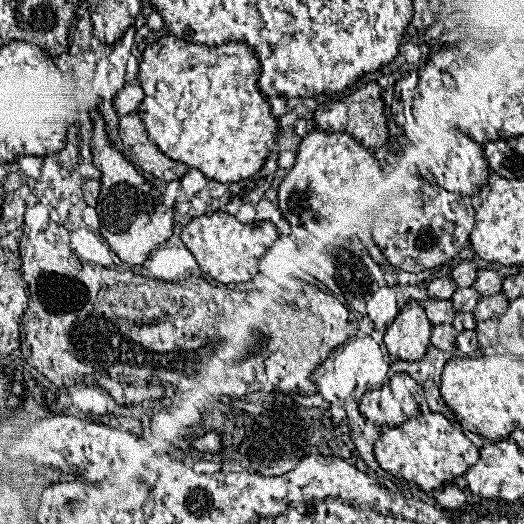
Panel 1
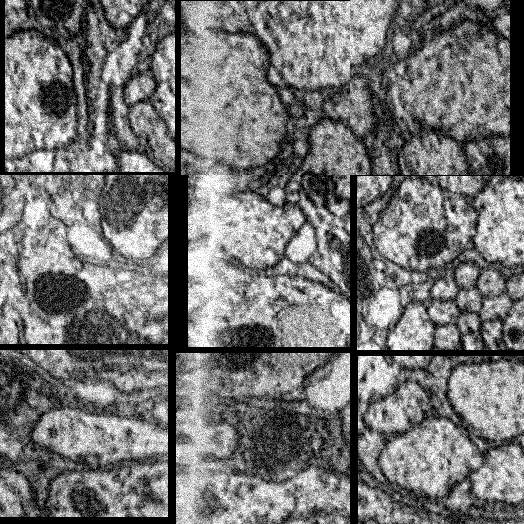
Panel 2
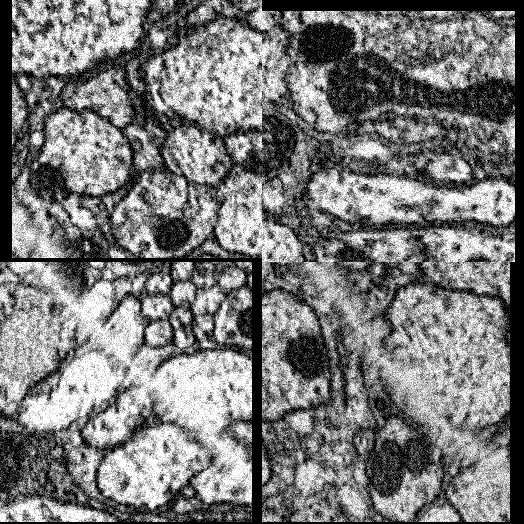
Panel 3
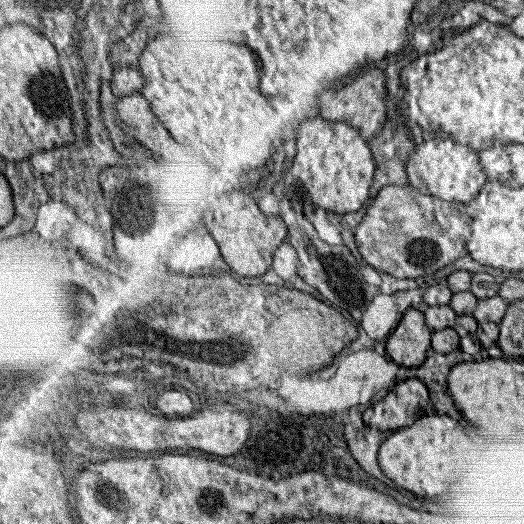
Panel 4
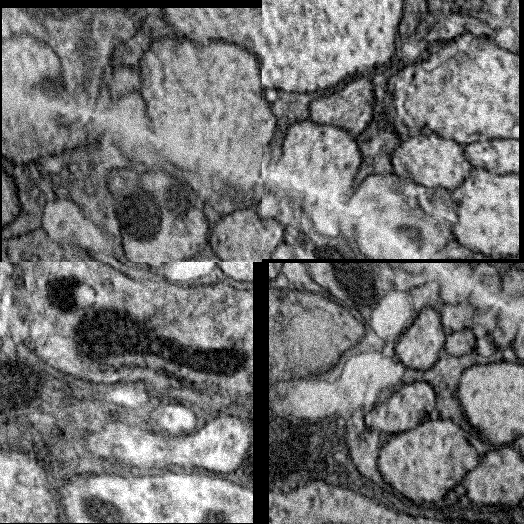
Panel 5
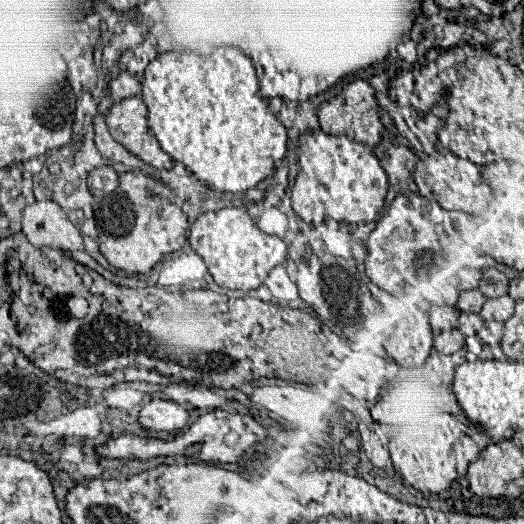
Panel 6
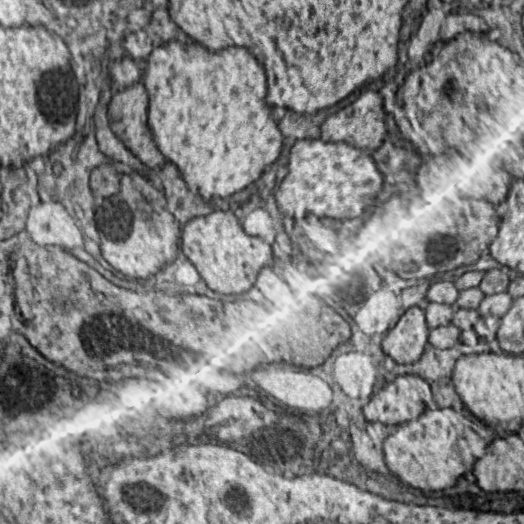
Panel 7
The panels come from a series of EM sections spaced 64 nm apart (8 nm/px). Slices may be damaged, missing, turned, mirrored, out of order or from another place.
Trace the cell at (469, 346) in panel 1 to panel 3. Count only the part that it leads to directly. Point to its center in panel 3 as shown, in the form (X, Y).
(181, 339)

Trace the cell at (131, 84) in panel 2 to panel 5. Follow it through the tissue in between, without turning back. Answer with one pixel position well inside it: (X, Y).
(126, 79)

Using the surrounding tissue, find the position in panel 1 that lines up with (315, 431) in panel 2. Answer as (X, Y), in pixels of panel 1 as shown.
(317, 422)

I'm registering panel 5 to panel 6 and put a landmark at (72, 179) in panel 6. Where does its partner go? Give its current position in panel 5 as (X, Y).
(93, 179)

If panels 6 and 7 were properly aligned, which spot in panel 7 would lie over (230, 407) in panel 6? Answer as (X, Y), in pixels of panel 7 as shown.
(241, 393)

